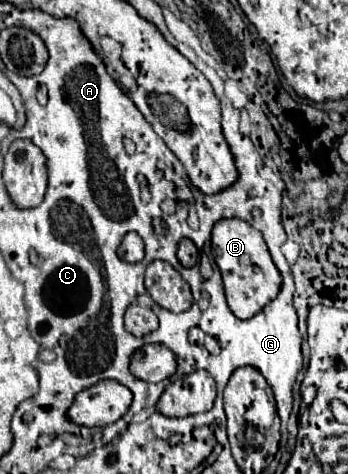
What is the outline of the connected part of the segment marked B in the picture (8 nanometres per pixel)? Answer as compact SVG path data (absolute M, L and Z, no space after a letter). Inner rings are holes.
M237 218L219 220L213 228L211 242L213 242L215 262L217 262L217 266L221 270L221 276L223 276L225 296L227 296L227 304L229 304L231 312L241 320L253 318L281 290L281 274L271 260L269 248L265 244L261 232L255 230L251 224L247 224L243 220L237 220ZM253 266L257 266L259 270L255 272Z

